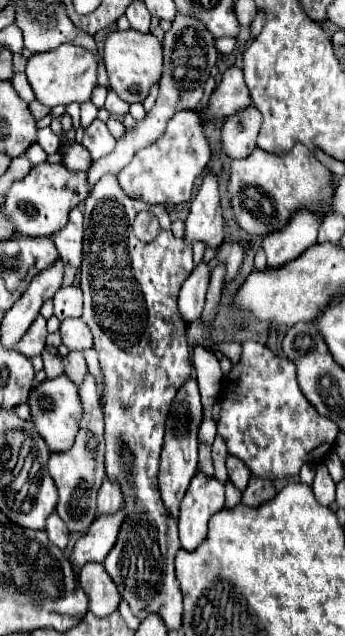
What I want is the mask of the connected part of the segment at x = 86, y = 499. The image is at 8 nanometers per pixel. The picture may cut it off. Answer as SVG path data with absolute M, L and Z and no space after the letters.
M91 373L85 375L83 383L79 385L79 399L83 407L83 415L79 421L79 431L75 437L75 443L67 451L51 453L47 469L55 481L59 501L57 501L57 513L69 527L69 531L85 533L89 525L93 523L95 517L95 499L97 491L105 479L105 463L103 463L103 453L105 453L105 439L103 439L103 405L97 395L97 381Z

